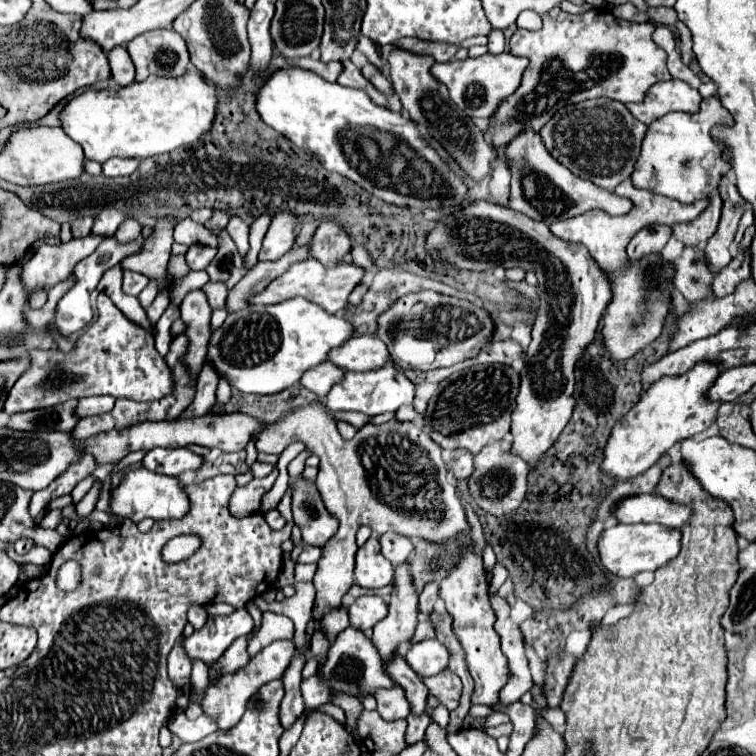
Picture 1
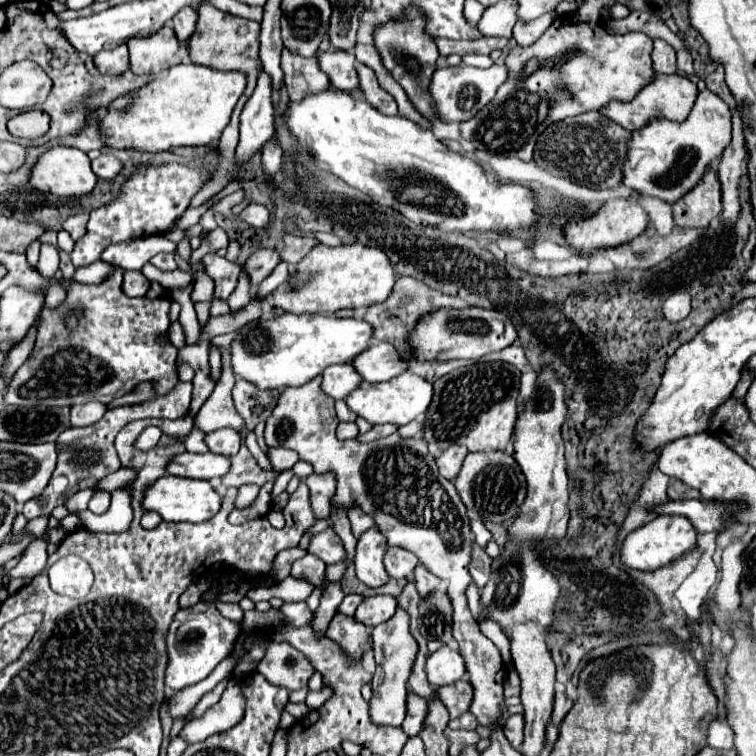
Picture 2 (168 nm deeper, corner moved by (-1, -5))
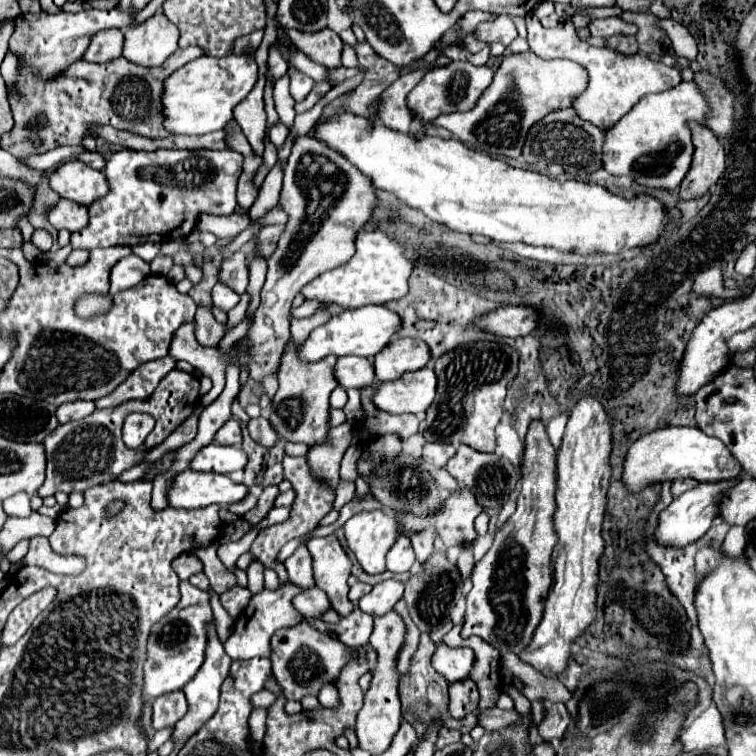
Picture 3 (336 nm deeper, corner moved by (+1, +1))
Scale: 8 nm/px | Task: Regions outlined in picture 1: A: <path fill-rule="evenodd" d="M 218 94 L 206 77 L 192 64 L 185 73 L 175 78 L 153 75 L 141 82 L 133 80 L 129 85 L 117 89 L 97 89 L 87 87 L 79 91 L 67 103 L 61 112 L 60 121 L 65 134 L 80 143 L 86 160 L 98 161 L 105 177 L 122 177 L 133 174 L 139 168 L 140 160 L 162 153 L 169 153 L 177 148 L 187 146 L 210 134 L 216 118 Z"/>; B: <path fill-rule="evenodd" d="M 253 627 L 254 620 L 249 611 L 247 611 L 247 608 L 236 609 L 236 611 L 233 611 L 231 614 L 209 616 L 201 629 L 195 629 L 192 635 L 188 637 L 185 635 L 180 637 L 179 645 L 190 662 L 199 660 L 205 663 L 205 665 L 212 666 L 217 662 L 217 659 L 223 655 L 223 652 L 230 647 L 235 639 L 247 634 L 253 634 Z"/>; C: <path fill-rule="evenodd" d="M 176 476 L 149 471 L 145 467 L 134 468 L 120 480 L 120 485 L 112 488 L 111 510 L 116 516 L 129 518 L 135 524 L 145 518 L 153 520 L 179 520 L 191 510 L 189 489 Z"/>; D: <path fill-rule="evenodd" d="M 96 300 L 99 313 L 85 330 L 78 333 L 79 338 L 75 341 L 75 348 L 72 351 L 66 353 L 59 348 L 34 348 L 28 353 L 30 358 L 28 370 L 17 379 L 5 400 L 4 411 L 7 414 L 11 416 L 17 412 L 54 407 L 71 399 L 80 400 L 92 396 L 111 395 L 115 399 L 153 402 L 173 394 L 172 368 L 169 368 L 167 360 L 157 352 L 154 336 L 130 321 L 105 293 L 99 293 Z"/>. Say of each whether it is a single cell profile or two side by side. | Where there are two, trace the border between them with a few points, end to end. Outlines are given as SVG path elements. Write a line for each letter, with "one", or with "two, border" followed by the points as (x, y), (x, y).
A: two, border (139, 160), (136, 157), (111, 156), (101, 164)
B: one
C: one
D: one

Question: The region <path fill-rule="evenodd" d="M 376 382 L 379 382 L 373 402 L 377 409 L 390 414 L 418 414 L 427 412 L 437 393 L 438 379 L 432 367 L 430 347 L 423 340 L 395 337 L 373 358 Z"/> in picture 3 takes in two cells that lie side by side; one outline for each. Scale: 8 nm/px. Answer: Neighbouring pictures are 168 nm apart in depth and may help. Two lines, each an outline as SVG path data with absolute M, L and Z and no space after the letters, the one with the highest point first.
M395 337L373 358L376 382L394 381L403 374L421 370L432 364L430 347L423 340L412 337Z
M432 364L403 377L379 383L373 394L377 409L390 414L427 412L437 393L438 379Z

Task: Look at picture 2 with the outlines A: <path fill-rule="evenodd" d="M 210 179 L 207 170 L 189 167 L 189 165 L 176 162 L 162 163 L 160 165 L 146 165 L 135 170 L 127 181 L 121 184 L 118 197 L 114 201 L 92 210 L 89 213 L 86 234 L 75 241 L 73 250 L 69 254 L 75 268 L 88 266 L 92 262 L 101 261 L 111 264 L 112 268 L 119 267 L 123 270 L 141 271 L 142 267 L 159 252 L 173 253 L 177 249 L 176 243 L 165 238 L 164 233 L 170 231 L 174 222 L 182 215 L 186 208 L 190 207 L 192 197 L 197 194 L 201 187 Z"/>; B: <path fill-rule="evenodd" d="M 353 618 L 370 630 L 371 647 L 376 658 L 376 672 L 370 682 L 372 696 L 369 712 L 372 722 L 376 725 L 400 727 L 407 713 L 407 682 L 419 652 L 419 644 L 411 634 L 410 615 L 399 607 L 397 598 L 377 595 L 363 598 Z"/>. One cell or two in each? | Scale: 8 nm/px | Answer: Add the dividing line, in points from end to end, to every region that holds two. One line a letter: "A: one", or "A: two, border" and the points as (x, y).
A: two, border (162, 235), (157, 233), (112, 242), (98, 256), (99, 260)
B: two, border (398, 606), (388, 619), (370, 630)

